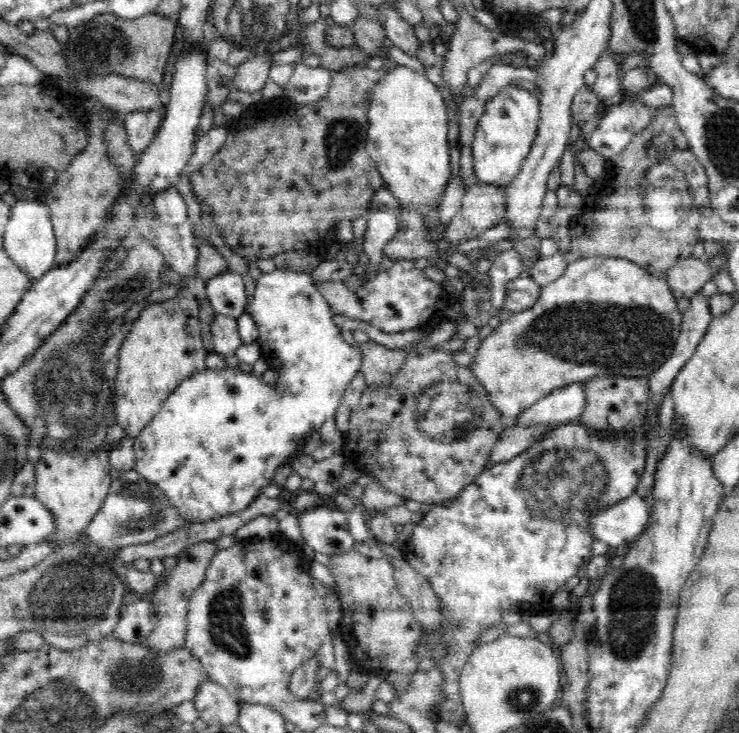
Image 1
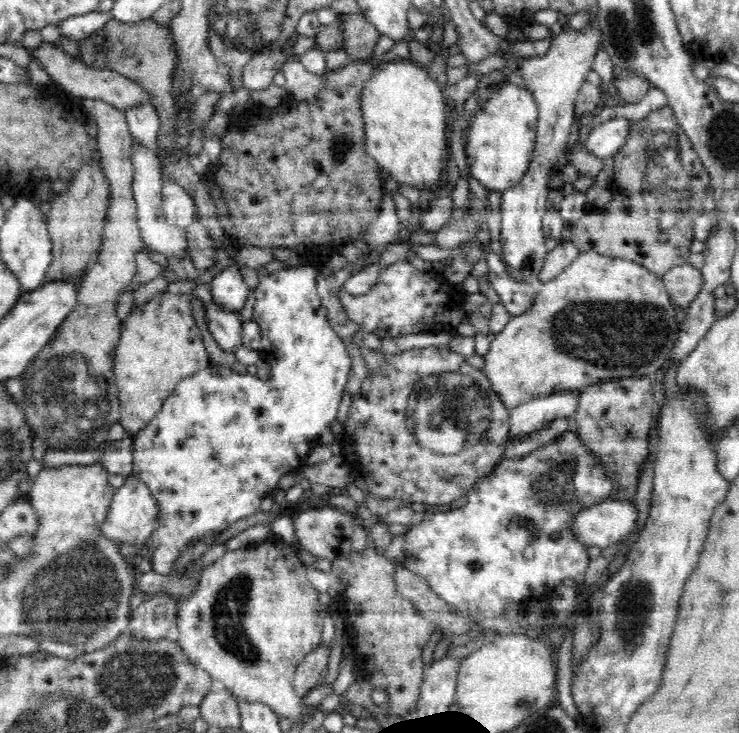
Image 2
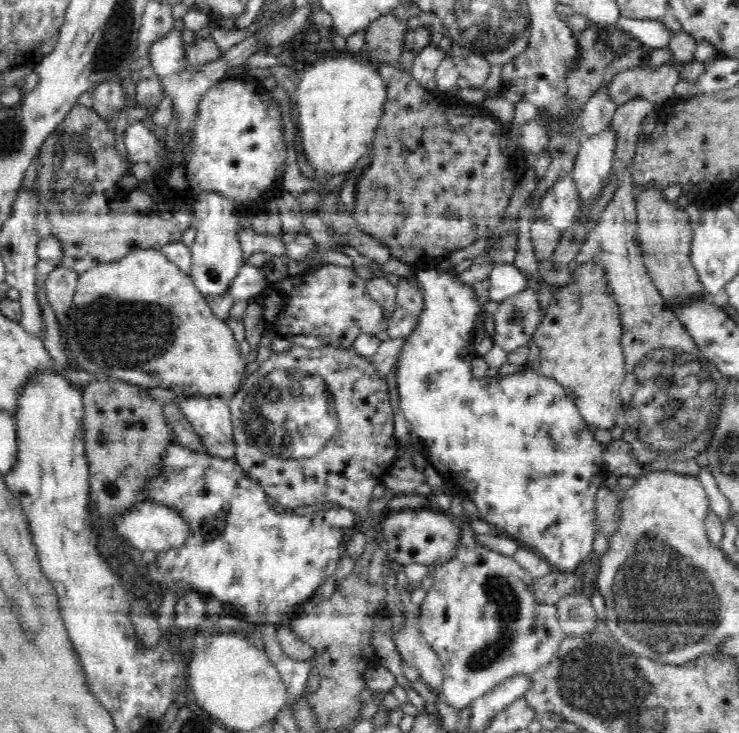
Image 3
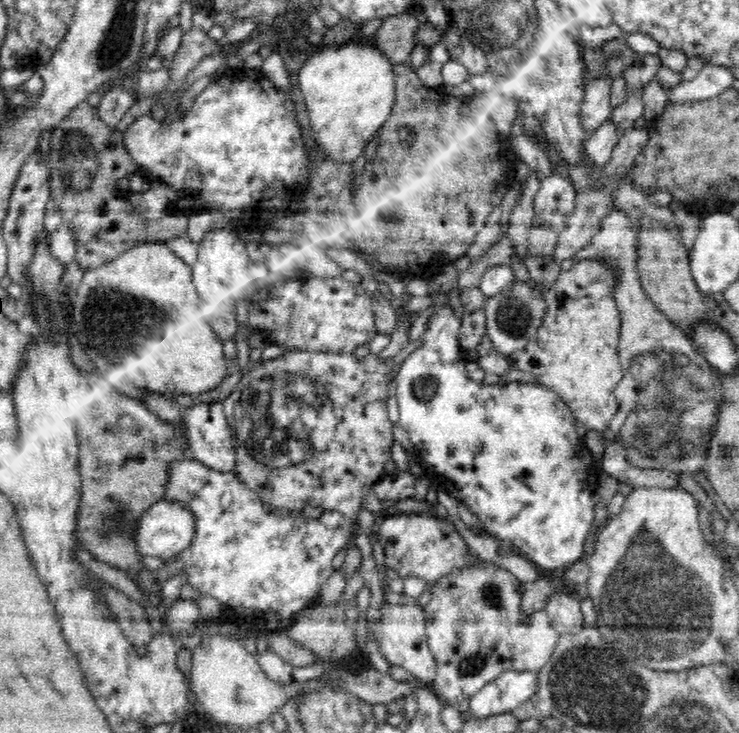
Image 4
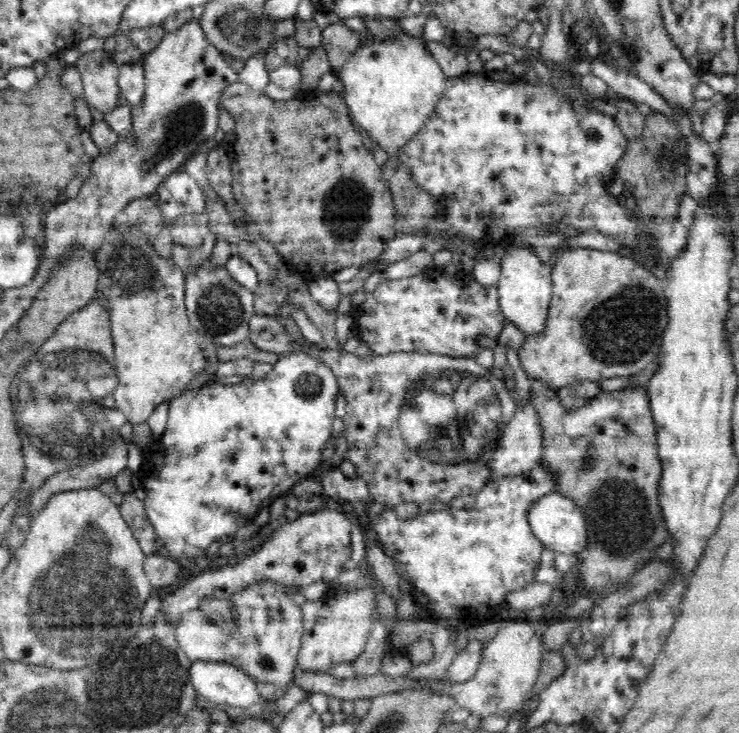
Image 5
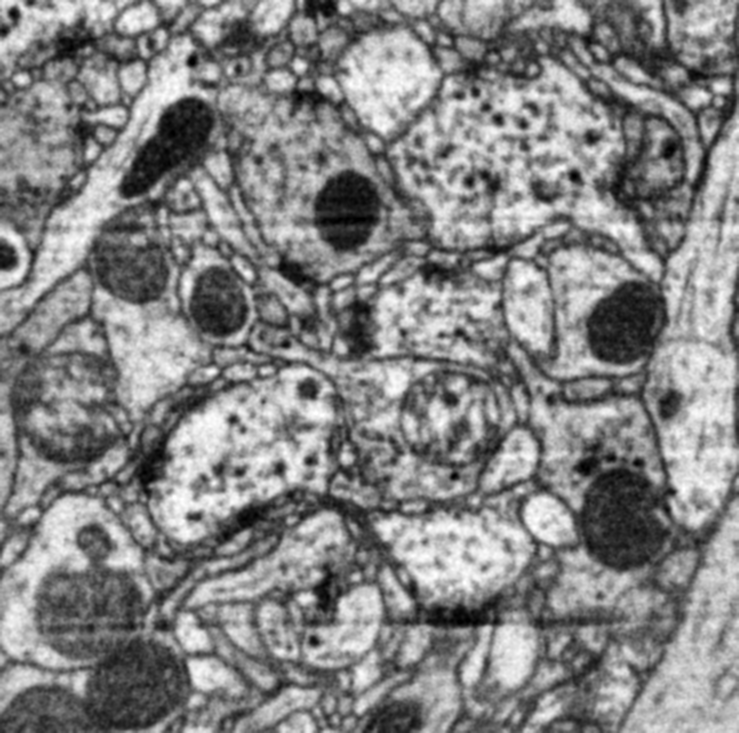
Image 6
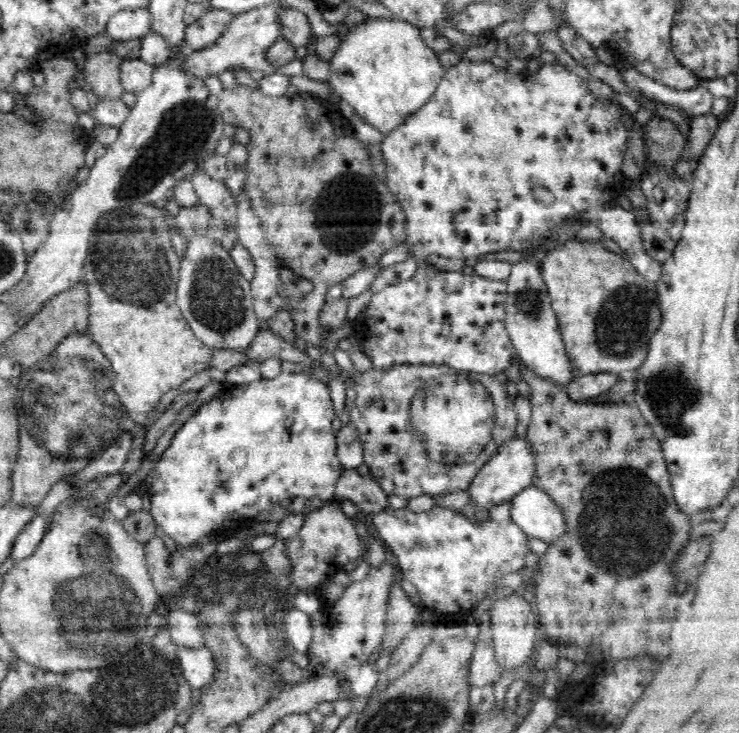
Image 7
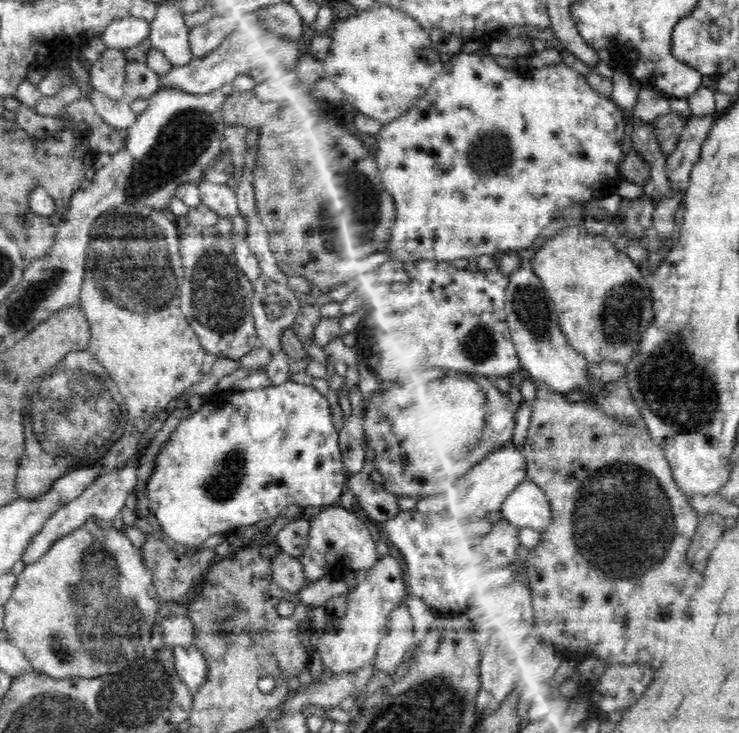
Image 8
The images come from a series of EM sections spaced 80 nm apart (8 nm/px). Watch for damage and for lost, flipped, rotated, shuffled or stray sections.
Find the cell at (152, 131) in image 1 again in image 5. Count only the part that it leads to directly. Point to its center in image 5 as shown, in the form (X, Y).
(132, 81)

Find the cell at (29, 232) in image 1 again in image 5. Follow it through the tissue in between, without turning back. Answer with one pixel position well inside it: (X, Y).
(5, 255)

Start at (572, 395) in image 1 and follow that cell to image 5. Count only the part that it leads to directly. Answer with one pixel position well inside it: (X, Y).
(520, 447)

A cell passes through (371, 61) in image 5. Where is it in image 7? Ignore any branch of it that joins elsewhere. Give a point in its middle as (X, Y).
(384, 69)

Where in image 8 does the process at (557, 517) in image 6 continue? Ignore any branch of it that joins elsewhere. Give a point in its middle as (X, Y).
(528, 507)

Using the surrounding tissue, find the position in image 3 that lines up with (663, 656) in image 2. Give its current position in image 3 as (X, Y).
(75, 656)

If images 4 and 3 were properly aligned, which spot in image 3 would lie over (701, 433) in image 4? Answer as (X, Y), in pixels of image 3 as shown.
(706, 429)

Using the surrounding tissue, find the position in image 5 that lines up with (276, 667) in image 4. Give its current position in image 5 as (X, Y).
(457, 663)

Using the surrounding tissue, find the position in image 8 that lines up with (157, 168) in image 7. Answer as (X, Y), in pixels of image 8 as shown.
(159, 173)

